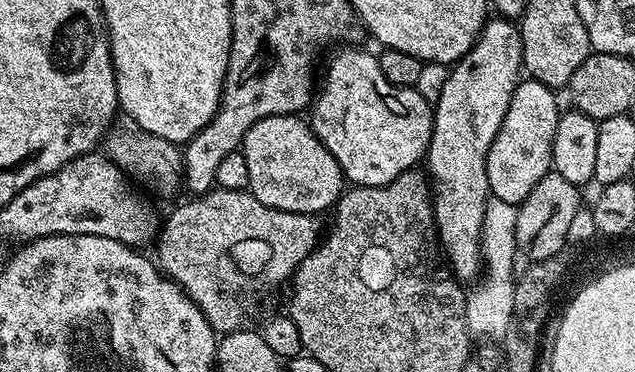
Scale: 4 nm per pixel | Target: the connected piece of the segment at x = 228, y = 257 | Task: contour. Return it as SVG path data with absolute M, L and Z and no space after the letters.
M214 189L195 196L184 206L179 206L162 223L154 247L154 261L160 270L176 282L201 308L205 320L214 328L216 335L231 334L244 325L243 310L247 309L250 294L267 294L294 275L295 269L315 251L321 241L320 219L314 214L281 212L269 208L247 190Z

